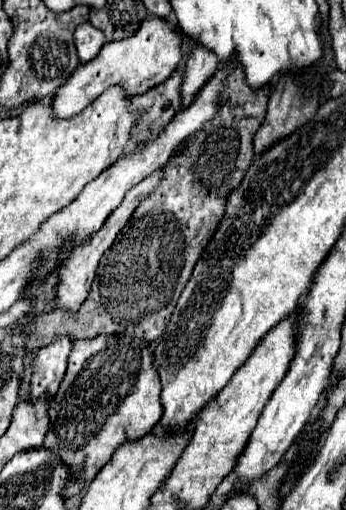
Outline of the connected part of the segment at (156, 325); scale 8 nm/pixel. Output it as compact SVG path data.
M235 65L225 85L219 115L181 143L171 155L163 167L159 185L139 203L131 221L117 235L113 247L105 251L91 293L81 309L71 313L59 307L35 319L31 327L23 331L27 347L39 349L59 337L77 341L97 335L131 335L151 343L163 333L171 311L191 277L195 261L223 217L223 197L241 183L251 165L255 155L253 137L265 119L269 95L271 85L259 89L249 87L245 69Z

